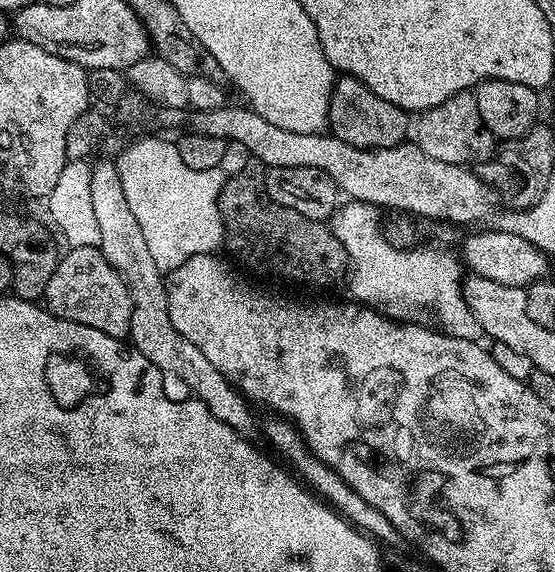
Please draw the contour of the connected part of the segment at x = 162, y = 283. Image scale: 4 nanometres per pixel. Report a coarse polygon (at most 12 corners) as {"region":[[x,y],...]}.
{"region":[[95,161],[97,246],[129,287],[130,344],[244,435],[246,397],[173,327],[164,273],[121,187]]}

